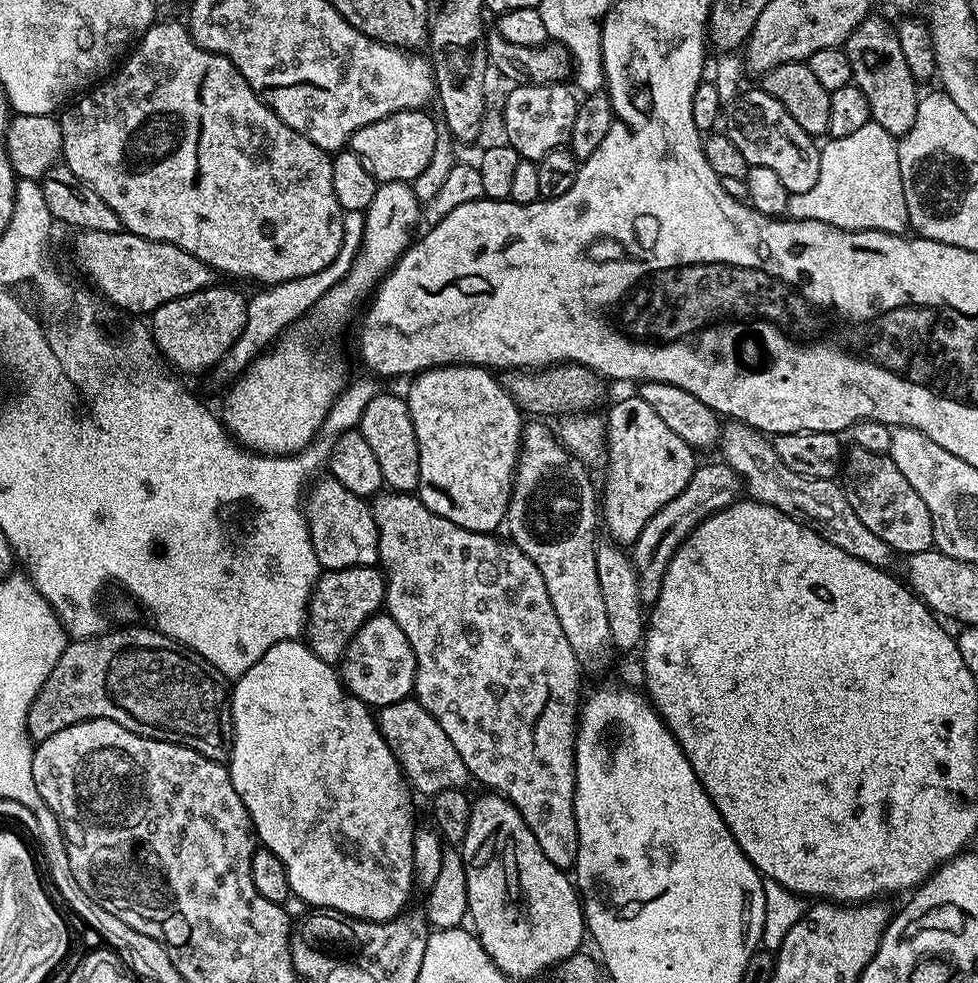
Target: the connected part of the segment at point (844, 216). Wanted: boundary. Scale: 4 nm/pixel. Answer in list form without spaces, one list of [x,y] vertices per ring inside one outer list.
[[[868,120],[866,126],[861,126],[859,130],[853,130],[851,134],[846,134],[846,138],[838,138],[837,140],[829,139],[828,145],[820,148],[820,165],[818,166],[818,182],[814,182],[811,190],[806,190],[802,194],[791,194],[786,202],[786,213],[793,220],[817,220],[818,222],[826,222],[835,228],[846,228],[850,232],[888,232],[891,236],[903,236],[909,231],[906,199],[902,188],[902,175],[899,174],[899,158],[897,148],[897,137],[892,136],[886,130],[882,130],[882,126],[878,126],[878,122]]]

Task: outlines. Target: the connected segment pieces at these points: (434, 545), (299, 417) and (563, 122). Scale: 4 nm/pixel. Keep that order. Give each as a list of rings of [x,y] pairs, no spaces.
[[[381,491],[371,497],[370,507],[374,514],[374,522],[378,530],[378,550],[380,551],[379,567],[386,573],[384,581],[384,608],[387,615],[402,626],[402,634],[406,634],[406,642],[410,642],[410,650],[414,650],[416,659],[416,687],[414,698],[427,710],[446,730],[446,738],[454,742],[454,750],[466,762],[469,777],[480,784],[485,784],[489,793],[502,796],[509,800],[522,814],[526,826],[530,826],[530,834],[538,838],[538,846],[542,846],[542,854],[554,862],[554,866],[568,870],[575,865],[578,854],[578,826],[574,818],[574,786],[576,785],[576,726],[582,703],[580,692],[580,675],[582,669],[580,659],[574,654],[566,633],[562,630],[562,622],[558,622],[558,614],[554,614],[554,606],[550,603],[550,594],[546,594],[546,582],[542,582],[542,574],[538,574],[538,566],[526,558],[521,548],[507,539],[499,540],[499,535],[487,532],[471,532],[438,514],[434,514],[420,501],[419,495],[406,492]]]
[[[390,182],[389,184],[380,184],[379,187],[377,187],[376,193],[374,194],[374,202],[370,202],[370,206],[363,214],[364,233],[362,234],[362,242],[360,243],[358,254],[346,274],[346,278],[342,278],[336,286],[330,286],[330,290],[326,290],[326,294],[322,294],[322,298],[318,298],[318,302],[312,308],[311,312],[296,321],[287,332],[283,333],[283,335],[271,345],[270,350],[257,356],[256,359],[245,368],[244,375],[239,377],[239,379],[229,387],[233,388],[229,390],[228,397],[224,400],[224,412],[222,411],[224,427],[236,437],[237,442],[239,442],[243,448],[248,448],[251,452],[261,452],[263,456],[291,456],[292,453],[301,452],[307,444],[312,443],[312,439],[314,439],[316,433],[320,431],[320,427],[326,418],[326,414],[330,410],[330,406],[334,406],[334,402],[340,397],[340,393],[344,391],[350,380],[350,375],[348,376],[348,364],[344,361],[343,354],[332,344],[339,342],[340,335],[347,330],[348,323],[352,320],[352,315],[354,315],[354,320],[354,317],[365,307],[366,301],[371,297],[372,293],[375,292],[377,284],[392,271],[392,267],[399,262],[401,254],[407,250],[409,244],[413,243],[414,235],[412,236],[412,231],[415,230],[416,223],[421,223],[422,204],[416,199],[416,193],[411,183],[403,184],[402,182]]]
[[[561,82],[518,84],[508,88],[508,97],[504,100],[503,139],[511,148],[518,150],[522,160],[538,161],[550,154],[550,150],[567,145],[570,130],[574,130],[574,114],[578,103],[577,93],[567,86],[567,83]]]

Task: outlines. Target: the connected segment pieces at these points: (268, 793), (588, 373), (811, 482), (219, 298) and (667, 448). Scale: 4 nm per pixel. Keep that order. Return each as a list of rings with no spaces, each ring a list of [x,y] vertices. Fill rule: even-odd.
[[[300,638],[283,640],[270,646],[270,650],[266,650],[266,654],[262,654],[262,658],[258,658],[258,662],[254,662],[254,666],[246,670],[246,674],[238,677],[230,688],[230,707],[232,710],[232,752],[227,758],[226,767],[234,782],[234,790],[238,790],[238,798],[242,798],[250,814],[252,830],[256,834],[257,841],[274,854],[278,854],[282,866],[286,866],[286,878],[292,887],[292,896],[312,904],[308,906],[316,910],[340,912],[343,916],[373,922],[392,920],[405,911],[409,907],[408,895],[411,894],[412,888],[414,889],[413,793],[405,781],[404,769],[400,767],[395,754],[384,741],[384,735],[380,733],[380,726],[373,709],[353,696],[344,687],[337,669],[333,665],[322,662],[322,658],[312,653],[307,643]]]
[[[571,362],[553,364],[539,370],[508,370],[499,377],[499,382],[510,398],[514,398],[521,413],[533,412],[536,418],[563,418],[569,414],[593,411],[597,407],[595,404],[604,396],[605,384],[599,373],[593,372],[585,364]]]
[[[728,422],[720,429],[720,443],[723,463],[731,466],[746,485],[746,492],[753,500],[766,506],[774,506],[782,510],[782,514],[792,516],[799,524],[804,524],[810,530],[817,532],[826,542],[838,546],[838,550],[846,550],[854,558],[872,564],[876,568],[884,568],[894,559],[894,553],[878,534],[866,530],[854,514],[850,502],[846,502],[843,487],[835,479],[819,480],[806,478],[802,474],[794,474],[782,458],[778,458],[775,443],[767,435],[743,422]]]
[[[219,286],[203,288],[158,306],[158,310],[150,316],[150,331],[161,357],[171,367],[173,364],[184,372],[204,372],[207,368],[209,371],[215,369],[230,346],[238,342],[238,334],[242,334],[242,326],[246,326],[247,309],[245,293]]]
[[[638,394],[620,400],[606,412],[608,442],[606,465],[608,478],[602,486],[602,524],[608,527],[613,541],[621,546],[630,546],[642,534],[642,526],[670,502],[686,490],[686,482],[698,467],[697,453],[654,410],[642,402]]]

